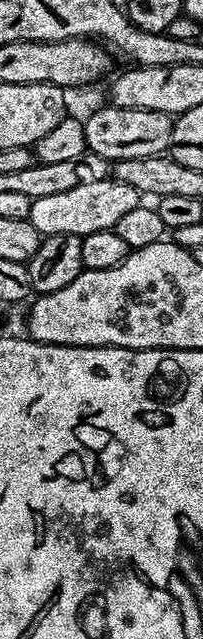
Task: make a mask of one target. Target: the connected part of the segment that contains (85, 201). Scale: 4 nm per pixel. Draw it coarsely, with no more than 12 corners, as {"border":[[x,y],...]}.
{"border":[[114,176],[31,203],[40,236],[113,230],[141,204]]}

